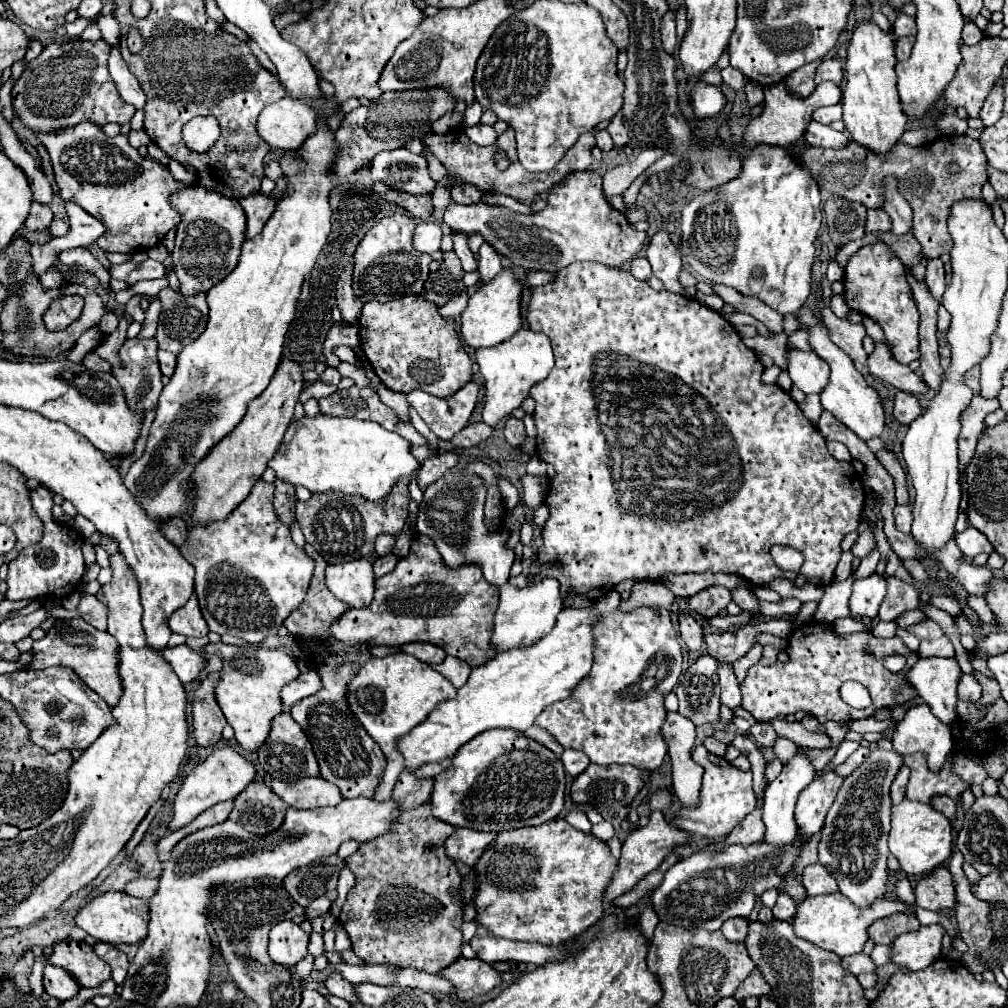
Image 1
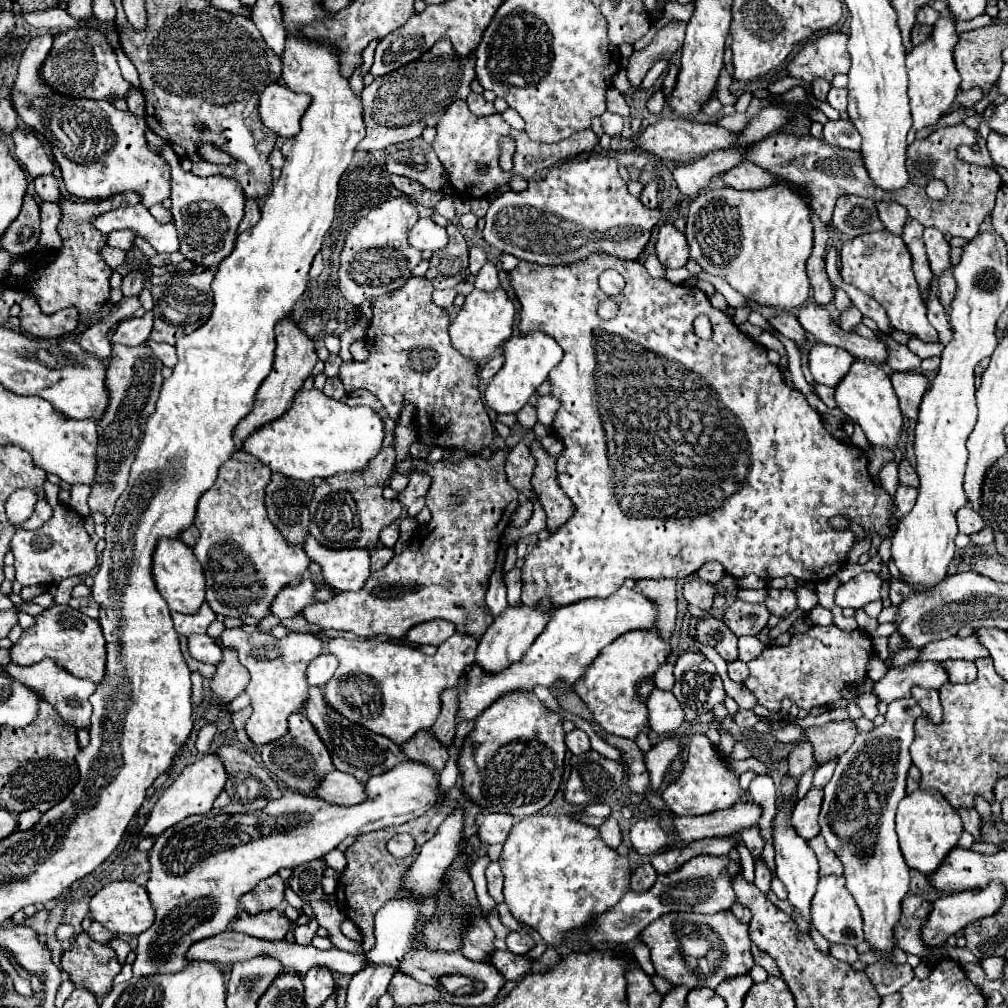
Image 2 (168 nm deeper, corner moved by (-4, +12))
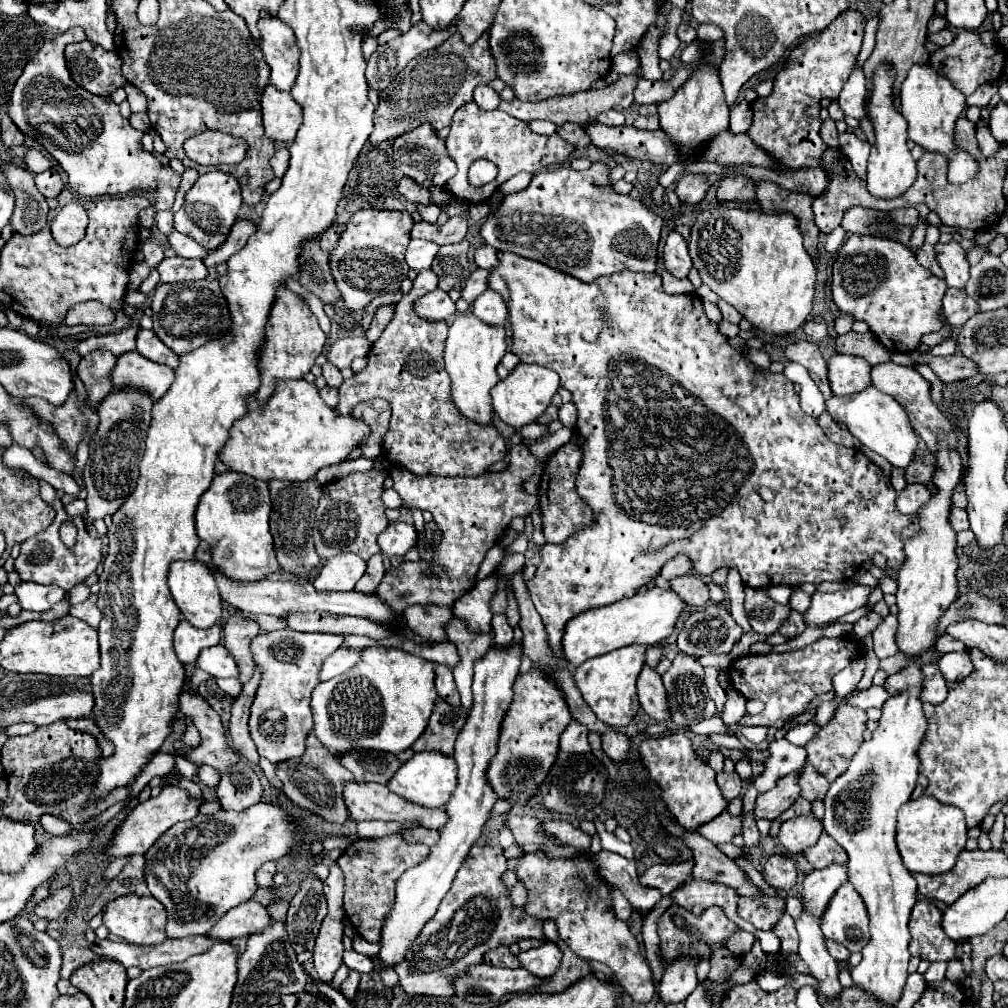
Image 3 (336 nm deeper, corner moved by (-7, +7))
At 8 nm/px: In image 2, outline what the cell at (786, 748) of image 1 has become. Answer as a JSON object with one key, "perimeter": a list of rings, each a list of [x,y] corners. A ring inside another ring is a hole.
{"perimeter":[[[800,744],[796,746],[790,756],[788,756],[788,774],[794,778],[794,780],[800,780],[802,774],[806,770],[810,770],[814,766],[814,756],[812,756],[812,748],[810,744]]]}

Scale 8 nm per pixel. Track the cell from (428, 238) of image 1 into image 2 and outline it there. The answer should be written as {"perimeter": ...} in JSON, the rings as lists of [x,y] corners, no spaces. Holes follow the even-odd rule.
{"perimeter":[[[420,218],[408,234],[408,242],[412,248],[420,252],[436,252],[448,244],[448,234],[442,226],[434,224],[430,218]]]}

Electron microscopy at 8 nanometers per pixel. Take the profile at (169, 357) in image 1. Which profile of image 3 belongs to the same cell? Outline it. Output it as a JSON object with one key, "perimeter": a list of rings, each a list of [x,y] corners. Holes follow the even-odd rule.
{"perimeter":[[[141,329],[139,335],[137,335],[137,351],[143,355],[143,357],[149,357],[151,361],[157,361],[157,363],[163,363],[171,369],[175,369],[179,365],[179,357],[167,349],[157,335],[153,335],[151,331],[147,329]]]}

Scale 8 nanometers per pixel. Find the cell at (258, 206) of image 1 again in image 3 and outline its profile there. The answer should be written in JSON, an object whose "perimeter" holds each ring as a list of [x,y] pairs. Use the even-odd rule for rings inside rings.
{"perimeter":[[[239,219],[239,221],[233,225],[233,229],[231,229],[227,241],[225,241],[217,251],[213,251],[213,253],[209,253],[209,255],[205,257],[205,265],[207,265],[207,267],[215,267],[215,265],[219,265],[219,263],[225,263],[233,253],[237,253],[237,251],[241,251],[241,249],[245,247],[247,239],[249,239],[253,233],[255,233],[255,223],[253,223],[251,219]]]}

